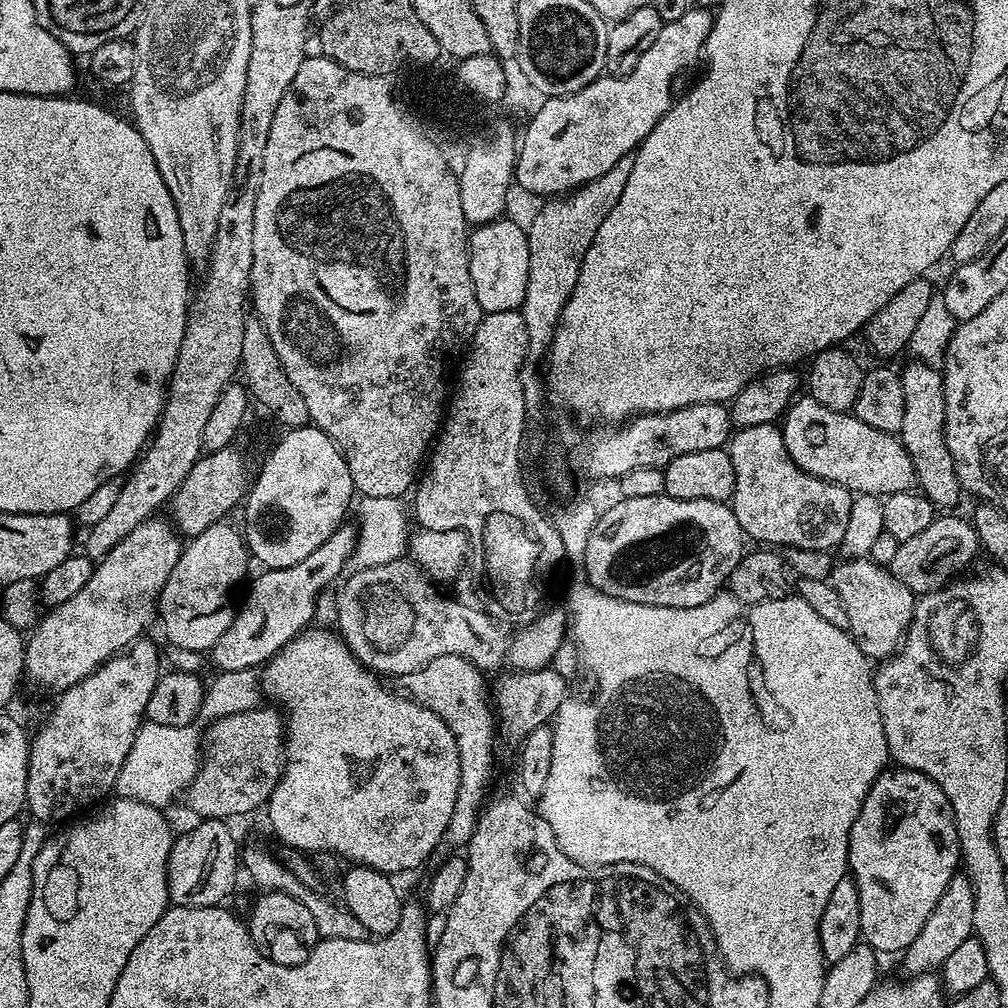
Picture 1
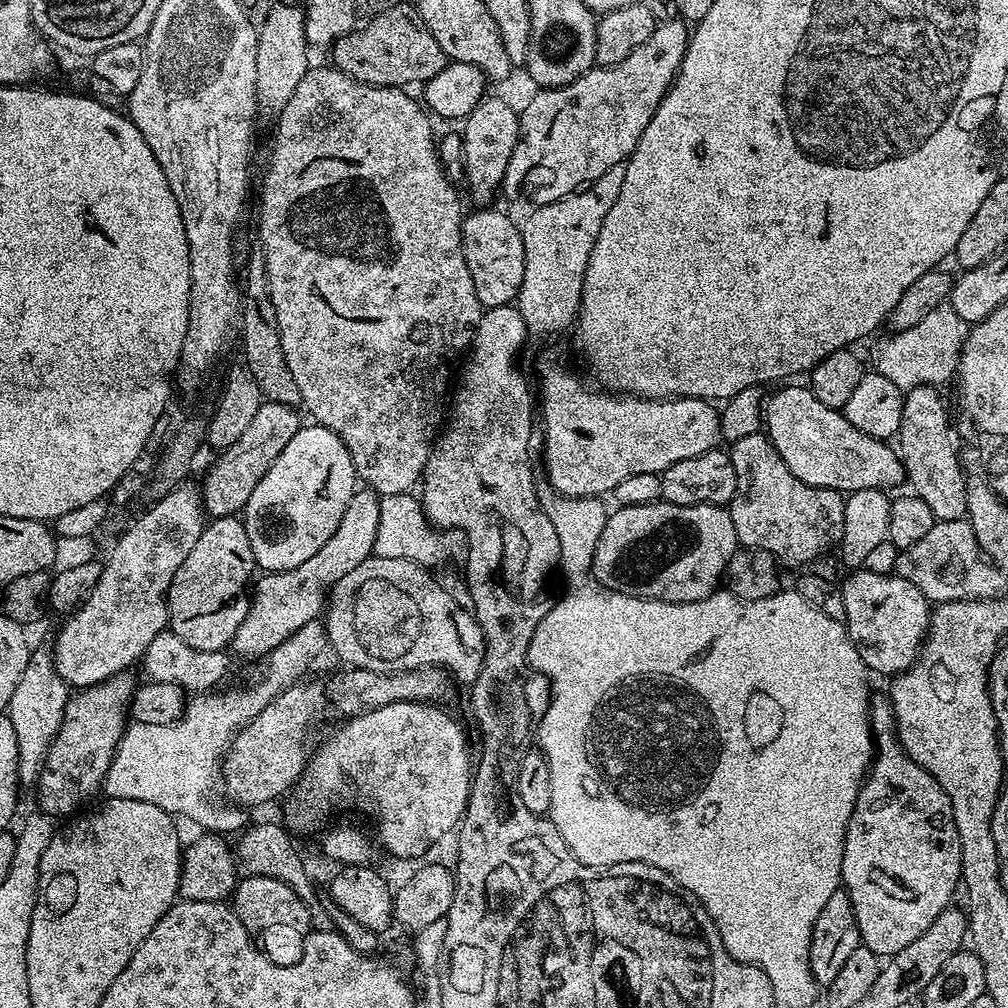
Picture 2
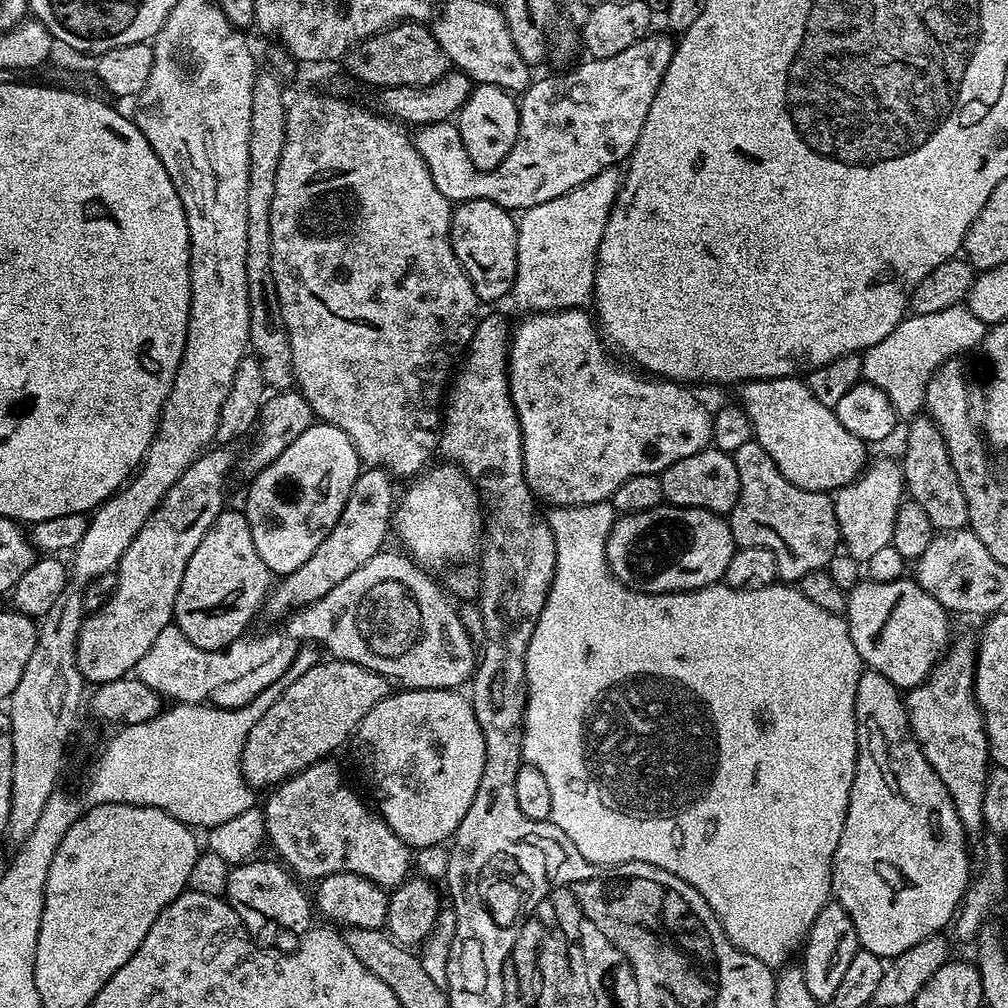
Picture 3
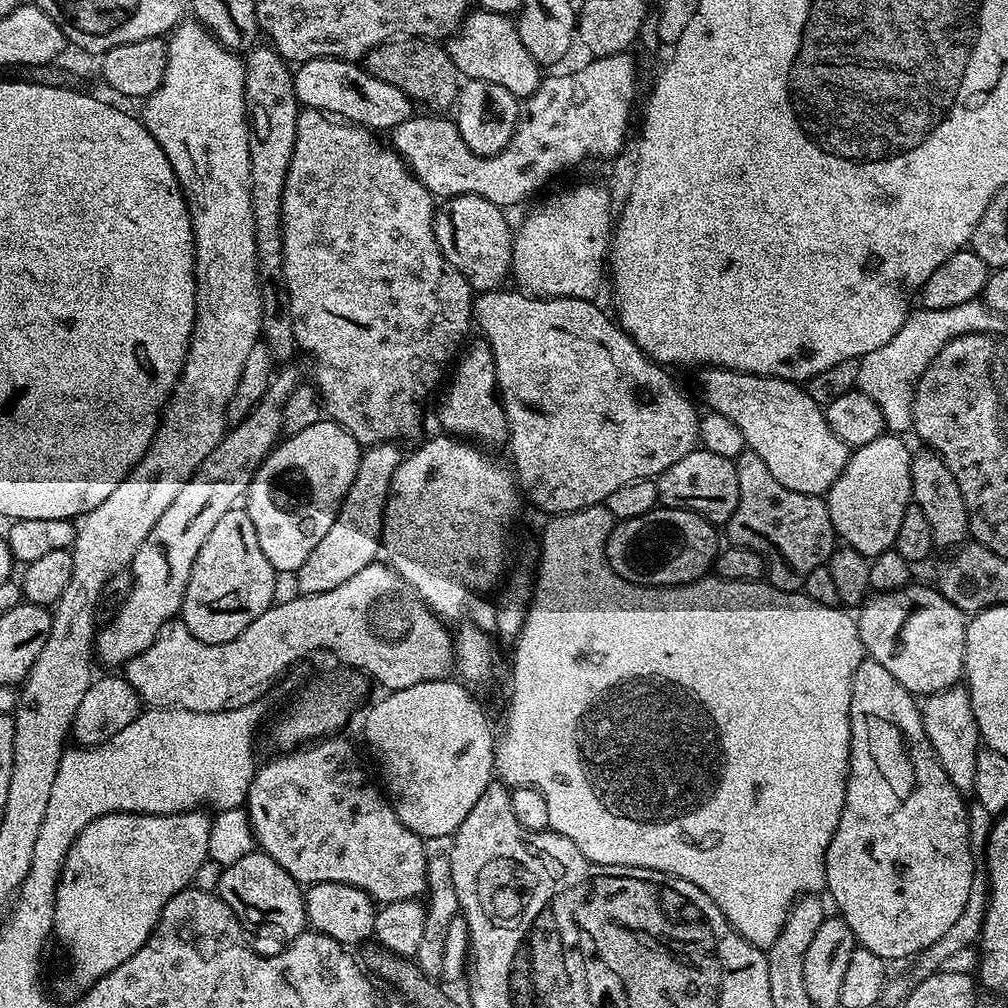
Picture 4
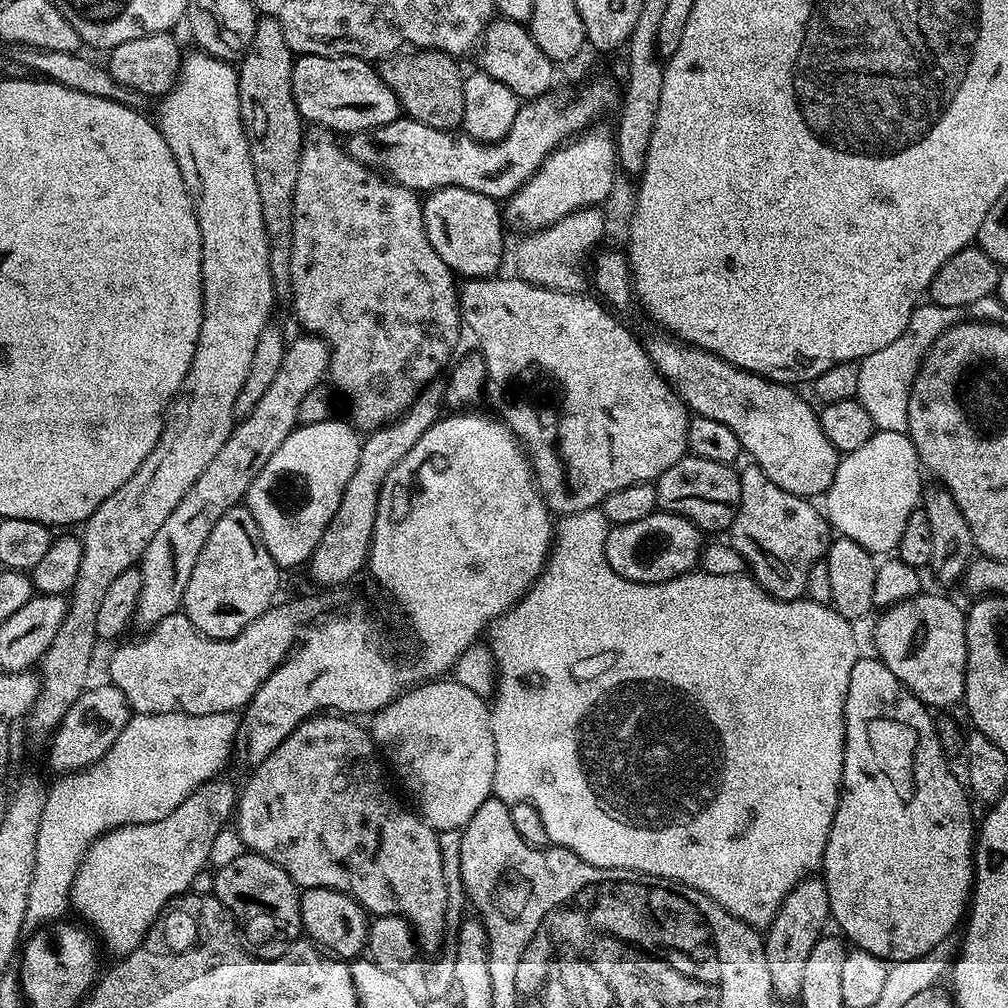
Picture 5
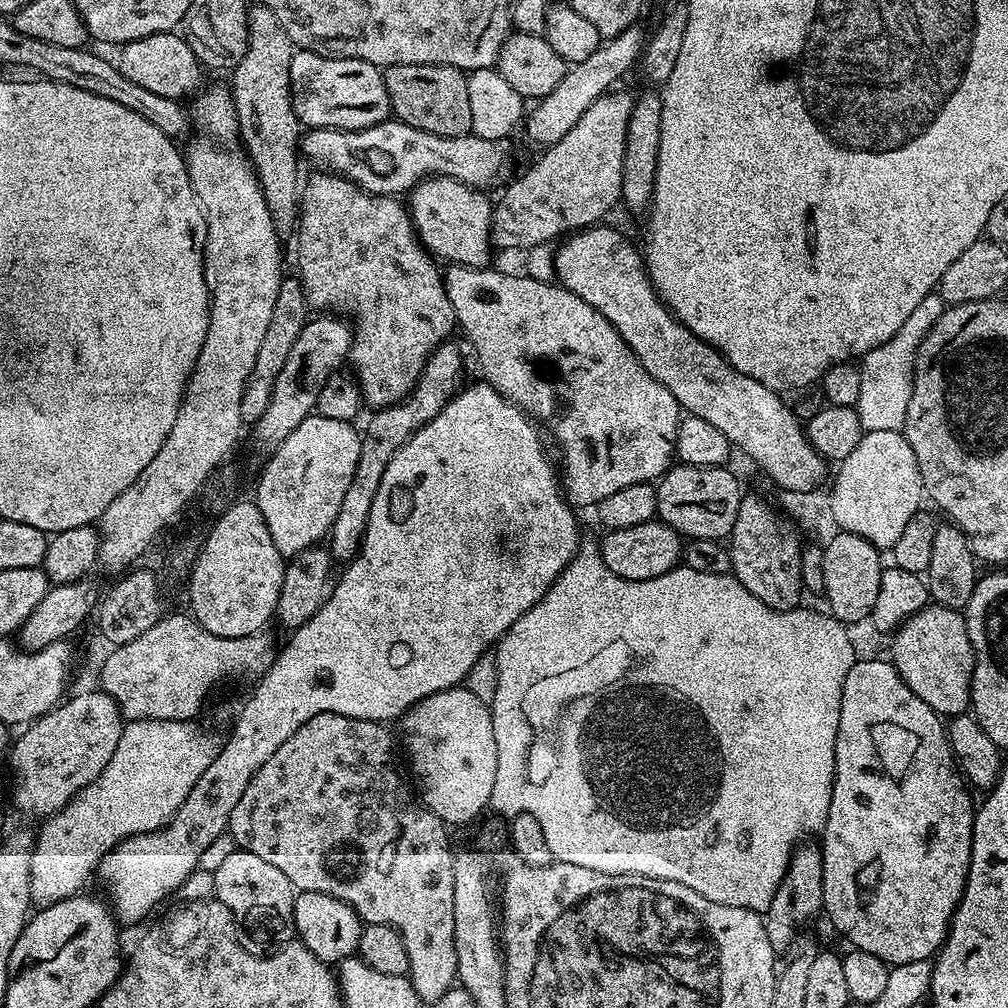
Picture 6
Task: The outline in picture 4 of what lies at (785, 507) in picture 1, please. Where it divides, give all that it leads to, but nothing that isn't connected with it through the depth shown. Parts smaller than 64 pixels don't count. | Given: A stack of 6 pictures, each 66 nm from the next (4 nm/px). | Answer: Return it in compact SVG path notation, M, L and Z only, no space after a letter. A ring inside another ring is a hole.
M745 450L736 457L738 470L738 510L728 519L726 531L737 548L749 548L764 557L766 580L773 588L795 592L803 585L810 570L827 565L838 547L838 537L831 524L830 510L818 496L786 490L766 470L758 454Z

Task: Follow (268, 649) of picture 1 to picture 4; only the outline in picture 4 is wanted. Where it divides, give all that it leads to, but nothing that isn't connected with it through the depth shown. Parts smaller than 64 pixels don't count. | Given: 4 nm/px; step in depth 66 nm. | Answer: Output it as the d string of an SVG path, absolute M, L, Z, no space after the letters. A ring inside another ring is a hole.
M389 442L373 444L363 449L358 474L354 474L354 482L350 482L350 490L342 502L340 513L336 515L334 526L330 526L330 530L326 530L322 537L322 542L310 550L310 558L302 562L298 573L301 593L334 590L334 586L342 586L342 582L354 578L354 574L361 570L366 570L366 566L377 563L382 552L384 507L390 494L390 482L402 459L400 448L399 443Z

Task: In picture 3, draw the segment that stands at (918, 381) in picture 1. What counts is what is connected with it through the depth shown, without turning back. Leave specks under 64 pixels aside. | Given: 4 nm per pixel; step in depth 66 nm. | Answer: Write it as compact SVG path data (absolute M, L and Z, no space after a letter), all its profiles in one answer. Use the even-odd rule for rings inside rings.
M927 414L911 417L909 424L912 425L909 426L908 437L904 440L904 460L902 459L903 487L907 495L918 502L922 510L926 510L937 533L967 528L966 494L962 494L962 485L958 482L954 462L950 462L950 450L946 450L940 428Z

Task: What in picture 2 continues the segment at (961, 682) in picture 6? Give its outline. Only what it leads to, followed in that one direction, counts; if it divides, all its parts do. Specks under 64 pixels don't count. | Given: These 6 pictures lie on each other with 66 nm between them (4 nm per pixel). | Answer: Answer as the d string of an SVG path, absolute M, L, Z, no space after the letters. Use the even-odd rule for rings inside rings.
M861 567L847 575L842 591L848 637L854 642L862 662L873 673L881 672L885 678L899 676L920 655L920 645L928 632L930 601L918 586L895 574L874 574L869 568Z

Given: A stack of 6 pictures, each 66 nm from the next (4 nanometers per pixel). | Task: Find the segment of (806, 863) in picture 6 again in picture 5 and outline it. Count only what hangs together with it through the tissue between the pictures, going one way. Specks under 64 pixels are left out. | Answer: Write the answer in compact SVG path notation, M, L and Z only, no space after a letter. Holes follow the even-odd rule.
M809 874L799 880L778 906L772 923L762 936L766 962L770 966L772 991L777 997L799 997L802 990L802 974L806 971L806 958L810 958L810 950L814 950L822 933L827 929L824 927L830 924L831 914L828 891L823 879L816 874Z

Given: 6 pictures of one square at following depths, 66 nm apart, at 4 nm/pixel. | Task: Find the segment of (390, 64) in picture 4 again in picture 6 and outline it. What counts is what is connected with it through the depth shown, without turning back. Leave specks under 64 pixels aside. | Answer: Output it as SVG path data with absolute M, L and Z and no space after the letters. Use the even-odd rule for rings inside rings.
M391 64L383 69L384 88L390 98L391 115L395 119L406 122L406 126L414 126L418 130L426 130L430 134L438 134L446 138L466 136L471 133L470 94L466 90L467 75L461 69L445 64Z

